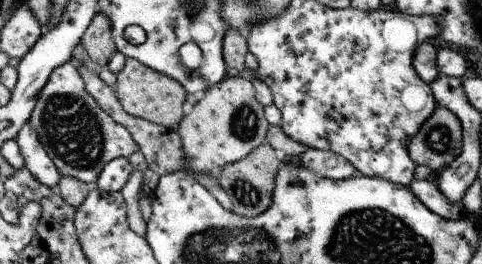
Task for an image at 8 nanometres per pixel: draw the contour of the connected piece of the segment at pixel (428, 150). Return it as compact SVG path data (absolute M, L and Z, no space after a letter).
M438 105L409 142L411 160L431 170L451 164L462 151L462 124L451 110Z

